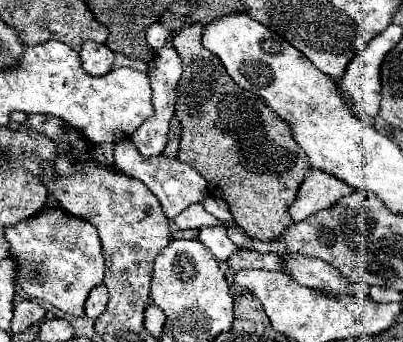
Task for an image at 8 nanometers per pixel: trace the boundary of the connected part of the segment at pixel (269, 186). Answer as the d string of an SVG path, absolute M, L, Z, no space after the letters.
M192 23L180 29L180 33L172 39L172 45L182 59L182 79L176 85L176 119L182 125L178 159L188 163L206 179L206 191L210 197L224 199L230 205L234 221L246 231L246 235L258 241L272 241L294 225L288 209L296 199L306 171L310 171L310 163L306 163L298 143L294 143L290 127L286 127L286 123L282 123L282 119L278 119L278 115L274 115L262 99L240 89L230 79L220 59L202 47L202 31L204 25Z

